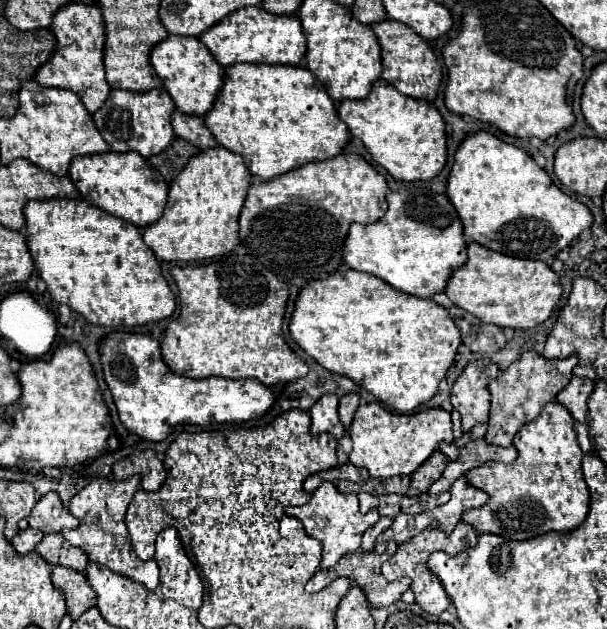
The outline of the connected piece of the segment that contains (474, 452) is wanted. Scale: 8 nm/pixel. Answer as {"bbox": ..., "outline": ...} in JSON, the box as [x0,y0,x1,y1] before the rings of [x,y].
{"bbox":[428,440,518,494],"outline":[[[472,440],[468,442],[462,450],[460,450],[460,456],[456,462],[448,462],[446,470],[442,472],[442,476],[430,486],[428,494],[442,494],[442,492],[448,492],[448,488],[452,486],[452,482],[460,476],[464,476],[468,470],[484,464],[484,462],[490,462],[490,460],[496,460],[496,462],[506,462],[506,464],[512,464],[516,460],[518,452],[514,446],[508,446],[508,448],[498,448],[498,446],[490,446],[486,440]]]}

